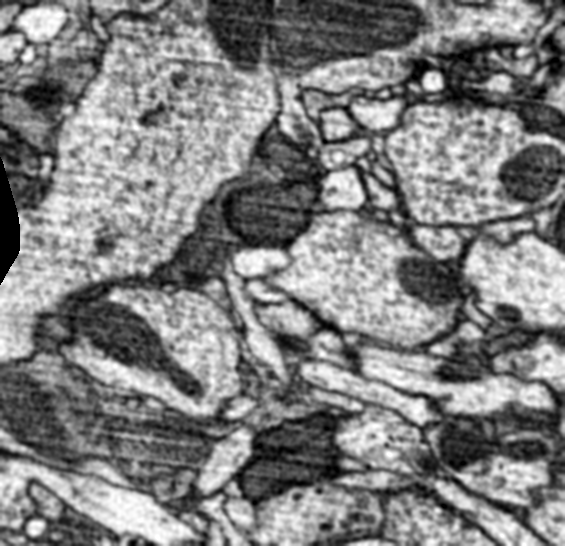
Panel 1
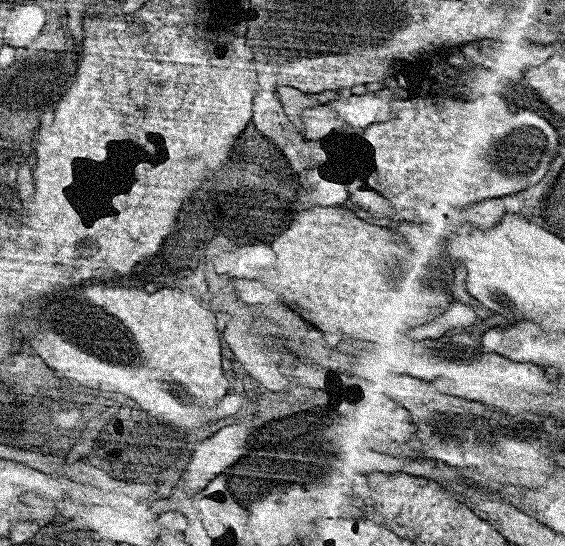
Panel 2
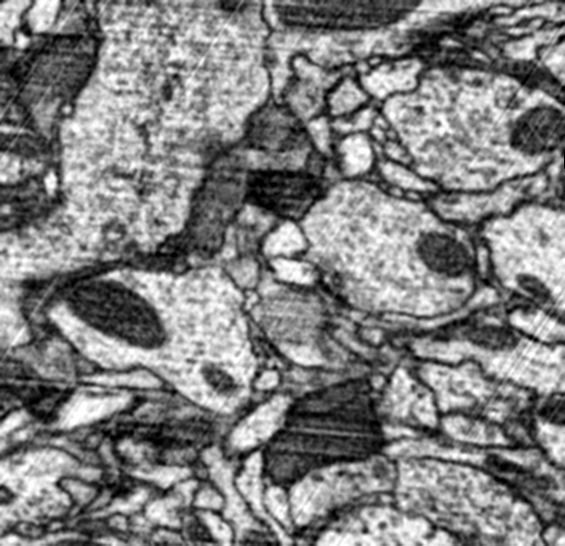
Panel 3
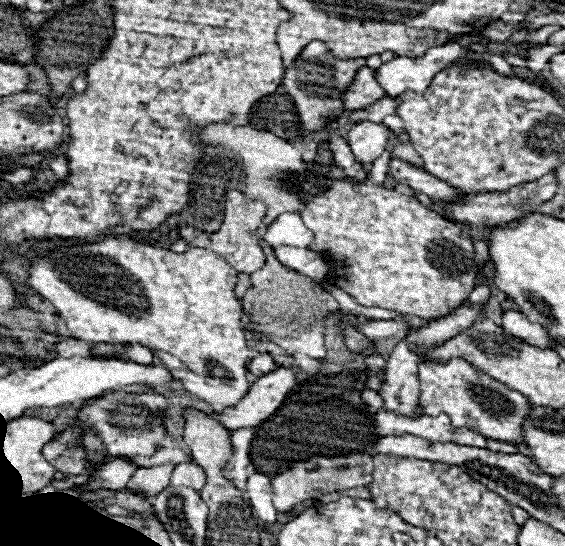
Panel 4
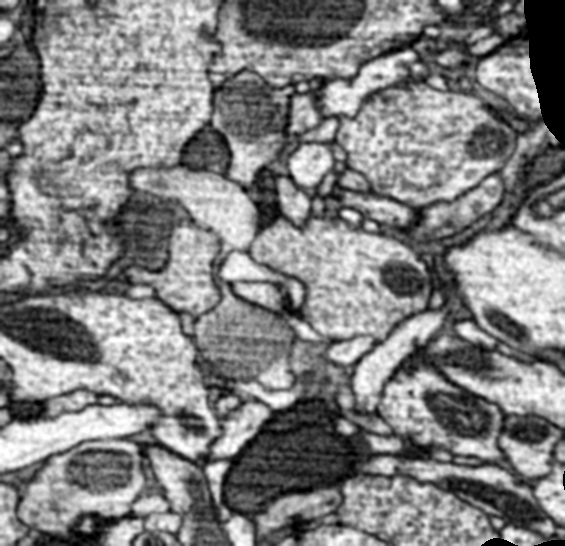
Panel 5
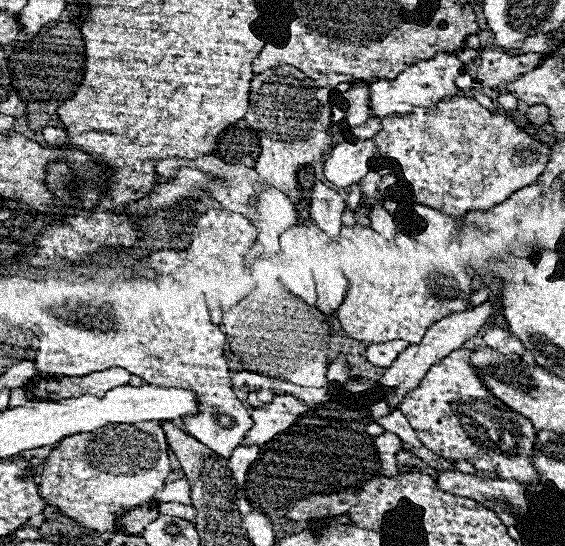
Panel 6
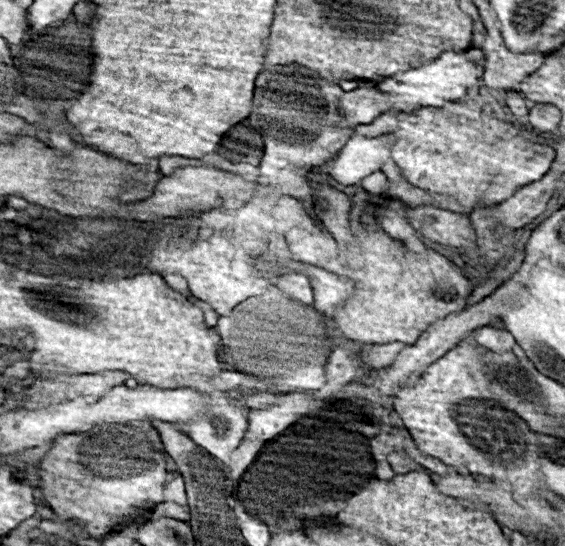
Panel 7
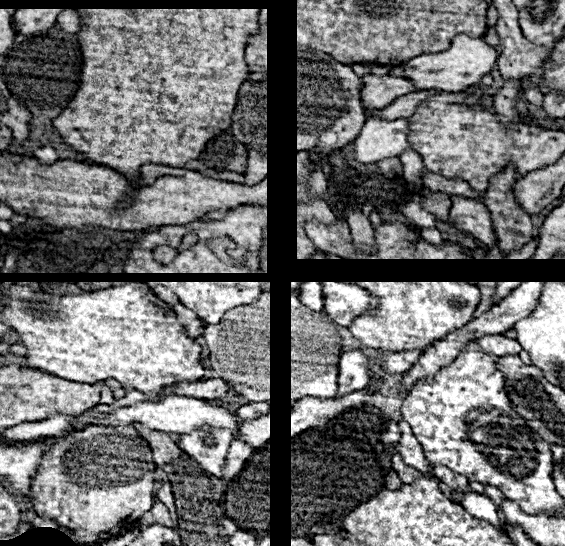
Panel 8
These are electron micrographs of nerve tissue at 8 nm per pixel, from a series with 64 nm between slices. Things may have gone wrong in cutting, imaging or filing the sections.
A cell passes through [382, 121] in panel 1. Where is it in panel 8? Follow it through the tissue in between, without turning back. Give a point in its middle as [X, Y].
[464, 65]

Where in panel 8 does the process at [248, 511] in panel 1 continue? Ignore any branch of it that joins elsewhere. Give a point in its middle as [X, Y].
[244, 544]

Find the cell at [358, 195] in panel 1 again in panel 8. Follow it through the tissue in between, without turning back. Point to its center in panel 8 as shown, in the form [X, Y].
[378, 140]

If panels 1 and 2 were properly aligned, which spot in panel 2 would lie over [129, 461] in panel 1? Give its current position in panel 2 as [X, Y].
[113, 462]

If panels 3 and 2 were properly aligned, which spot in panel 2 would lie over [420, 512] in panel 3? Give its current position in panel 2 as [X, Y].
[387, 527]

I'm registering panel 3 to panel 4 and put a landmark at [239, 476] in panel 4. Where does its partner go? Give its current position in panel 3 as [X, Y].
[259, 491]

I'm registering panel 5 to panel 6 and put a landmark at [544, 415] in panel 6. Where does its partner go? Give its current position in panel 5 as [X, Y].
[519, 401]

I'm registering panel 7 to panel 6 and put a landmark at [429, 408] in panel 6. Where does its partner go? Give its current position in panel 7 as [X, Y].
[424, 409]

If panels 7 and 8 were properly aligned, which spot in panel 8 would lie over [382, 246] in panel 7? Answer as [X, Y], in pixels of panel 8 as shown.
[396, 231]

